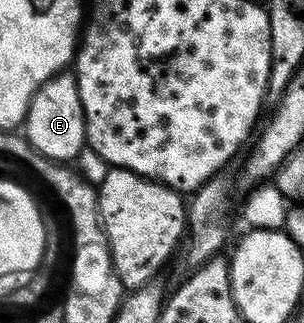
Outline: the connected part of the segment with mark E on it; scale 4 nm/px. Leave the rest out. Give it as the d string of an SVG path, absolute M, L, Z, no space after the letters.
M63 72L49 78L34 93L24 123L24 137L39 152L53 162L70 164L86 146L86 117L82 111L82 101L78 91L78 79L73 73Z

